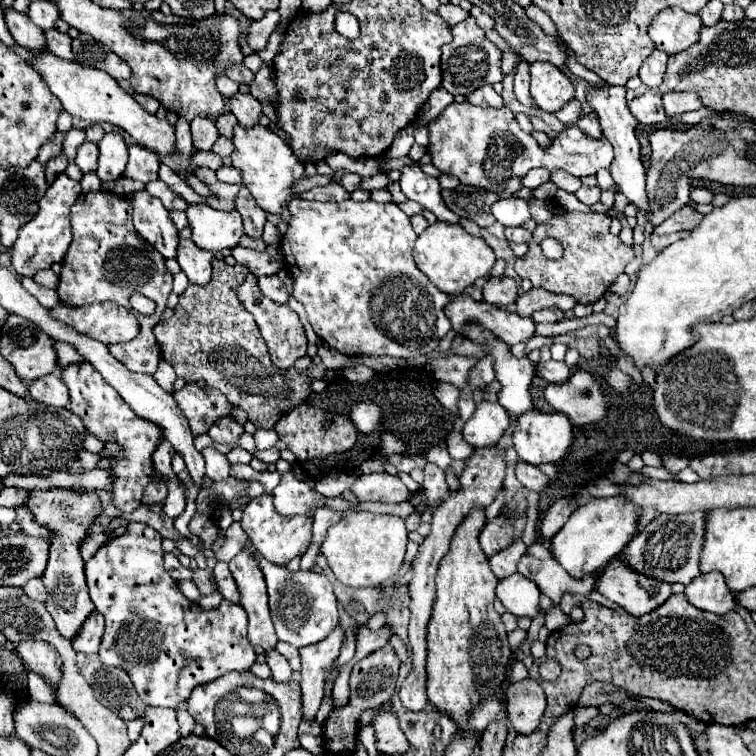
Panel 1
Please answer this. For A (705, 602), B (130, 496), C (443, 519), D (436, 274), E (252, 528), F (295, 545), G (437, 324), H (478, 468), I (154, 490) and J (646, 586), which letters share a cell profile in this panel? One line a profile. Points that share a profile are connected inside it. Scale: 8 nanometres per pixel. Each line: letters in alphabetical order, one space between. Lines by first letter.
A
B
C H
D
E F
G
I
J

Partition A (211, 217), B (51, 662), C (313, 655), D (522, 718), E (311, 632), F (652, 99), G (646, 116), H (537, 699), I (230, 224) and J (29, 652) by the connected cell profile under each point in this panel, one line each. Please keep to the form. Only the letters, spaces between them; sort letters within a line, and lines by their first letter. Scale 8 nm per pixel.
A I
B J
C
D H
E
F G

